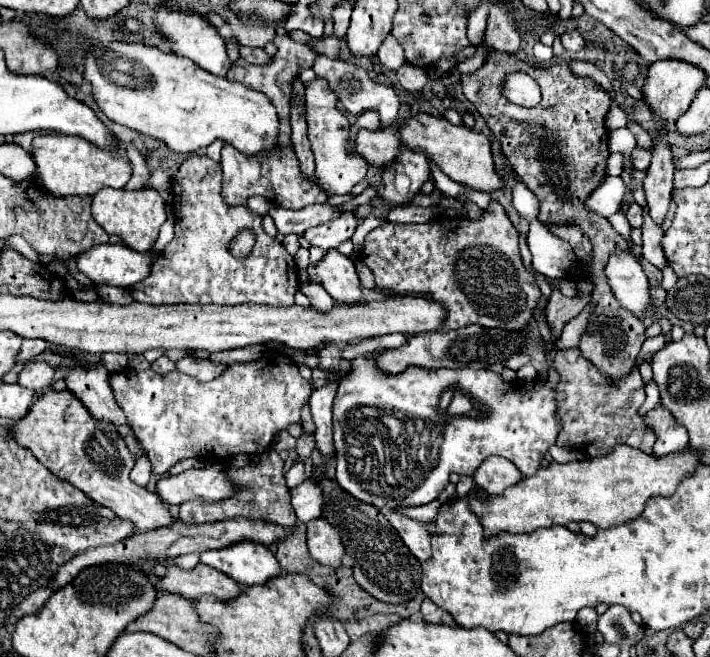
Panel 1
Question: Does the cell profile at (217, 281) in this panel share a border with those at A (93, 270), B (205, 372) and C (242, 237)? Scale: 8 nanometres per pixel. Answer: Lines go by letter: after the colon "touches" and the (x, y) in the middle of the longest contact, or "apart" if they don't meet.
A: touches (147, 274)
B: apart
C: touches (235, 235)

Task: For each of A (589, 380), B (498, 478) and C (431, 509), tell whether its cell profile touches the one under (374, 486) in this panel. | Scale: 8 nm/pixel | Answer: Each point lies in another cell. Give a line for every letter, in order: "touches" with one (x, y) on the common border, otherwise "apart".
A: touches (557, 416)
B: touches (504, 458)
C: touches (418, 505)

